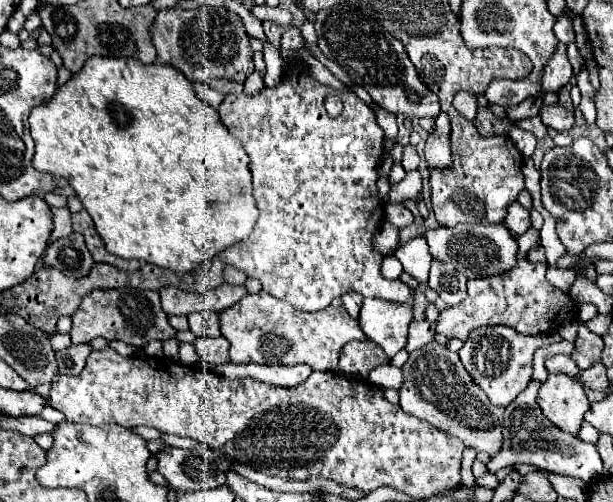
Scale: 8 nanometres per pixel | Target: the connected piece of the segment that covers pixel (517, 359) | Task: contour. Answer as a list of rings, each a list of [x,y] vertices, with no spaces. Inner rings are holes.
[[[481,326],[471,330],[467,342],[459,350],[461,362],[471,374],[473,382],[489,396],[491,404],[509,406],[515,400],[515,394],[521,394],[531,382],[533,374],[533,354],[539,346],[560,342],[562,337],[558,332],[545,333],[541,336],[525,336],[509,326]]]

